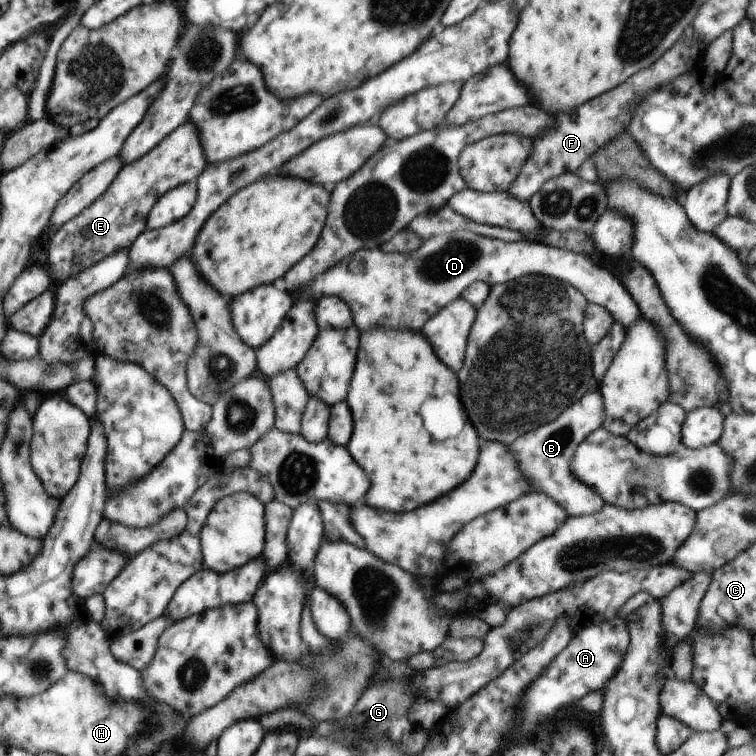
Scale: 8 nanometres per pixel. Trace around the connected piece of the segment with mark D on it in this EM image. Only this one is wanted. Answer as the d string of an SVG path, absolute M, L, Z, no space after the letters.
M469 230L431 236L412 252L386 254L380 252L379 248L357 250L352 256L344 257L340 264L319 274L300 292L296 291L290 296L293 304L298 298L317 301L334 295L344 299L360 330L372 326L420 330L439 310L460 299L462 291L472 283L482 281L496 286L528 274L546 275L569 282L589 303L606 308L616 323L621 323L626 330L640 316L636 302L626 288L622 288L621 280L587 256L536 241L506 242Z

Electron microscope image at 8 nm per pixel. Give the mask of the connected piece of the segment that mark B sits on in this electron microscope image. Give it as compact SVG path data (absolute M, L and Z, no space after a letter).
M588 392L580 398L574 406L566 408L552 424L544 424L524 436L520 436L512 446L512 458L520 468L520 478L530 484L530 488L538 493L546 494L560 502L570 516L582 516L600 512L603 499L590 486L580 482L576 474L572 474L572 456L578 446L591 436L598 428L602 427L605 420L605 409L601 392Z

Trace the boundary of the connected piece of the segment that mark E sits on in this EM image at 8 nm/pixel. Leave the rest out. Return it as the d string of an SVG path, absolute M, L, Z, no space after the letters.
M188 120L171 132L158 146L133 163L124 165L112 184L86 210L59 226L58 232L48 244L48 270L51 280L64 282L74 278L81 270L99 263L120 249L130 248L131 244L147 229L147 218L163 194L177 186L196 181L207 167L203 146L199 143L199 131Z

